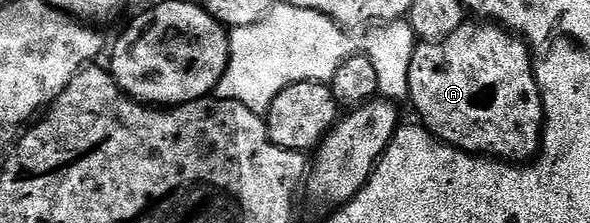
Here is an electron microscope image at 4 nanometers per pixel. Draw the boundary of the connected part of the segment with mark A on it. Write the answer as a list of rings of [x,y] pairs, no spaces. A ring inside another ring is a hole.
[[[472,22],[461,24],[459,30],[455,30],[455,34],[451,34],[434,44],[418,43],[415,54],[411,58],[408,103],[413,103],[414,110],[422,116],[420,119],[423,121],[424,127],[428,128],[433,136],[437,137],[438,140],[442,140],[443,143],[457,148],[460,152],[480,154],[486,158],[496,158],[502,162],[532,161],[538,155],[541,146],[541,129],[545,122],[545,111],[541,105],[541,91],[537,85],[535,64],[532,59],[529,61],[530,45],[522,40],[520,36],[492,22],[473,23],[477,24],[472,24]]]

